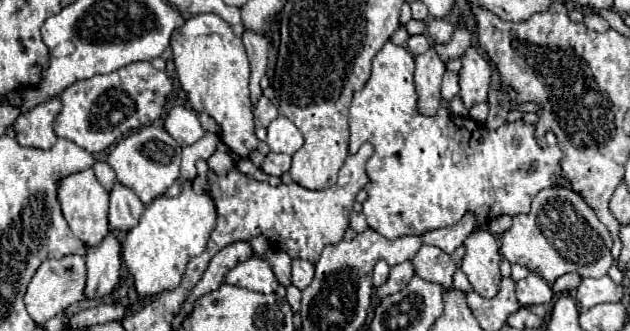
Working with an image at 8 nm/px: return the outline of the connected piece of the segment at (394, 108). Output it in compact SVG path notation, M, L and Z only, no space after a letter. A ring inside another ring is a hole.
M387 41L373 59L373 73L369 81L361 91L353 95L349 107L349 153L355 155L363 143L371 143L375 149L367 161L367 175L371 181L365 185L367 201L363 203L367 225L373 231L381 233L387 239L397 239L405 235L425 233L429 229L451 227L467 213L477 215L485 223L501 215L527 215L533 197L541 189L563 187L563 149L553 131L545 133L547 147L541 147L537 143L533 123L525 123L523 119L519 119L513 123L505 123L495 131L489 131L485 125L469 117L455 115L449 101L445 99L441 99L437 115L421 115L417 107L419 97L413 83L413 69L415 57L405 47L397 47ZM533 163L537 165L535 171L531 171Z

